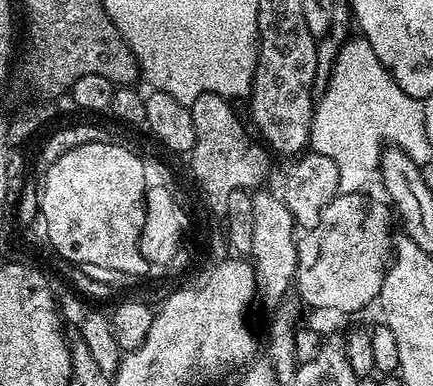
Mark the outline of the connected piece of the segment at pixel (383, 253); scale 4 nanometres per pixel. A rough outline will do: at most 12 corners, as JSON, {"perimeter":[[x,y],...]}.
{"perimeter":[[336,194],[297,240],[308,306],[358,311],[381,296],[392,213]]}

